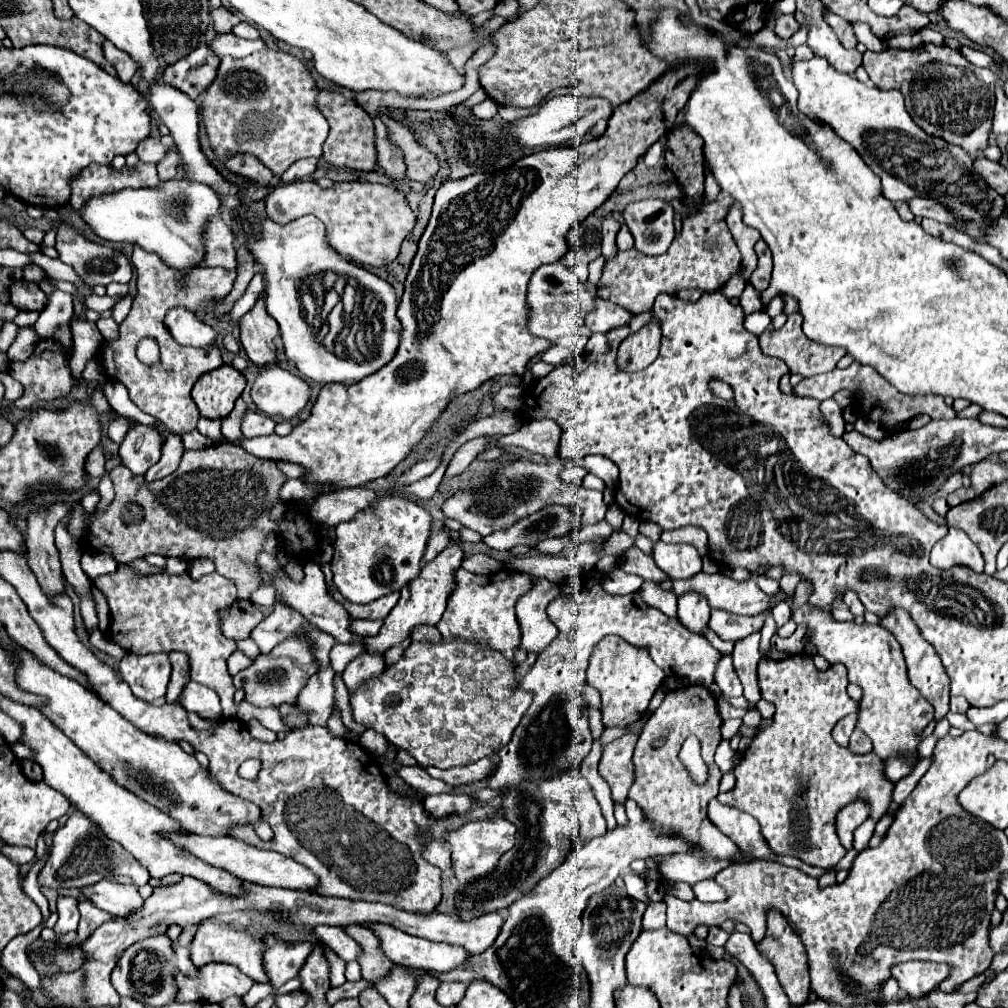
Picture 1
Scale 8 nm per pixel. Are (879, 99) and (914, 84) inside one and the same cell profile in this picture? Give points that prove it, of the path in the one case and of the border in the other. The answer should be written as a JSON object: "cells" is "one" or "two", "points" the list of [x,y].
{"cells":"two","points":[[870,82],[880,88],[880,90],[900,91],[904,95],[908,114],[926,134],[937,136],[944,139],[948,144],[962,148]]}

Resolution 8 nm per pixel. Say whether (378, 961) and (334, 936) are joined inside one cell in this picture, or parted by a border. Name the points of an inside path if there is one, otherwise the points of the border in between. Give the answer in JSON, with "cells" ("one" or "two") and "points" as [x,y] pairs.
{"cells":"two","points":[[343,927],[344,932],[346,932],[348,936],[351,936],[359,944],[360,953],[357,953],[357,961]]}

